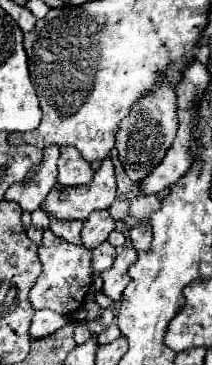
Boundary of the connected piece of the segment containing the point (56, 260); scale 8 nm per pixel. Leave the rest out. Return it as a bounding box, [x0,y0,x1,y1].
[30,229,92,315]

